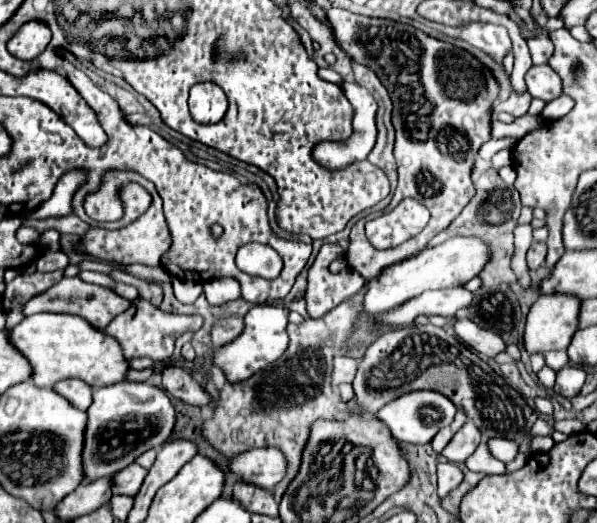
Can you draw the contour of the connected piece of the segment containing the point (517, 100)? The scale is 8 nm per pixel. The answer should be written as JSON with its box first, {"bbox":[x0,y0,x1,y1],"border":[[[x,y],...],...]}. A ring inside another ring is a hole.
{"bbox":[492,90,532,116],"border":[[[512,90],[510,98],[506,102],[496,102],[494,108],[492,108],[492,112],[508,112],[512,116],[522,116],[522,114],[528,112],[530,100],[532,100],[532,96],[528,92],[520,92],[518,94],[516,90]]]}

